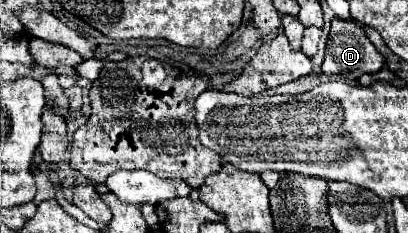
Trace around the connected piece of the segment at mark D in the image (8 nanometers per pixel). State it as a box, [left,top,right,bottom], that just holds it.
[322,17,384,81]

